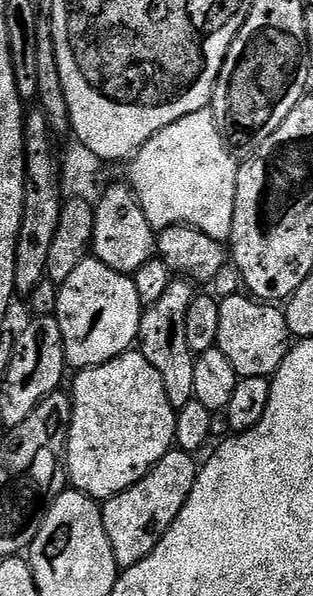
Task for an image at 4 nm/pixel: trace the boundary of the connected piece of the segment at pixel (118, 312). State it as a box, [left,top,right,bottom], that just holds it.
[54,257,142,368]

